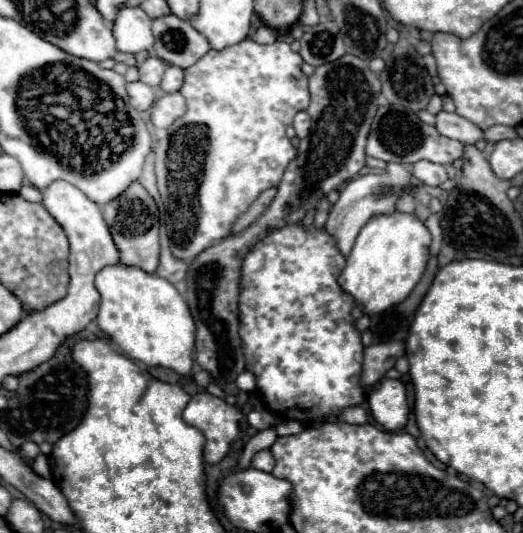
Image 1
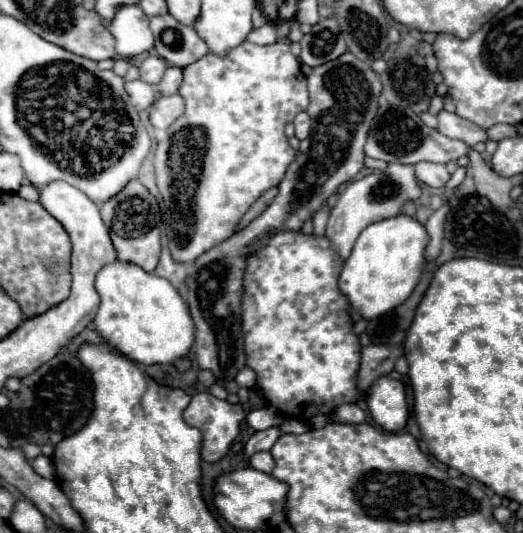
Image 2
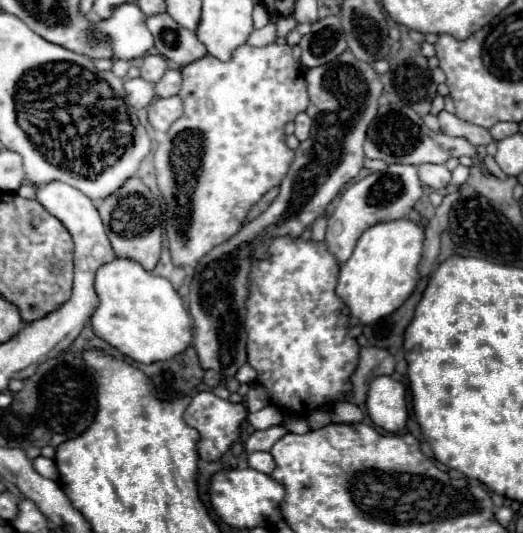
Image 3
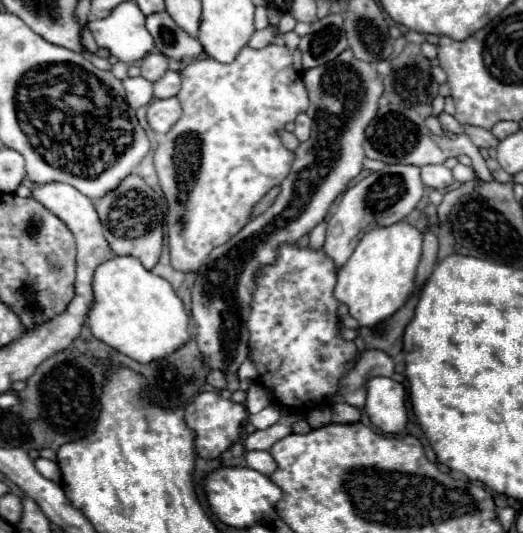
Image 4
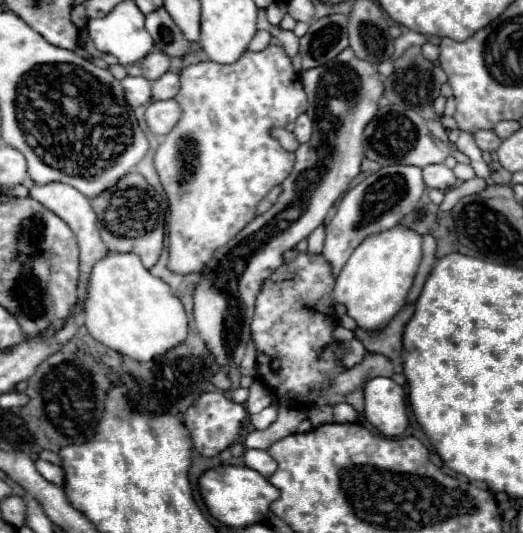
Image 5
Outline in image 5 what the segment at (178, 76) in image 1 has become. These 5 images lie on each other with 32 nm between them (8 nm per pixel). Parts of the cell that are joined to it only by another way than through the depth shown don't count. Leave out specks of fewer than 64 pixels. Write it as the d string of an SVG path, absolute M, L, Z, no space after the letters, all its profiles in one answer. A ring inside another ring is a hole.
M166 72L162 78L152 82L152 98L154 100L168 100L174 98L180 90L180 78L174 72Z

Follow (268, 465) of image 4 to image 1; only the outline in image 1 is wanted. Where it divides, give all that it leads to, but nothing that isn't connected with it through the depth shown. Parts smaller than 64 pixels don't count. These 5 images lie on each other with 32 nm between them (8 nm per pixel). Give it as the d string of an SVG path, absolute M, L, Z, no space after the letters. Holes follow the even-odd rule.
M260 450L256 452L254 460L252 460L252 466L258 468L258 470L264 470L264 472L272 472L274 468L274 456L270 450Z

